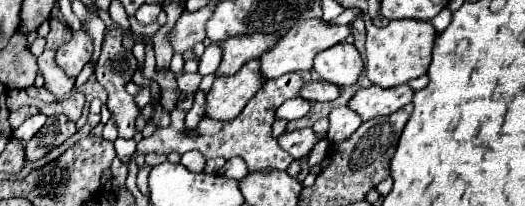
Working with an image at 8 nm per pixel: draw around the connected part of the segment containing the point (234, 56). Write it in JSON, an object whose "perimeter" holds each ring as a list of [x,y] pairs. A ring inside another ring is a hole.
{"perimeter":[[[251,33],[251,35],[235,35],[219,43],[223,49],[223,61],[217,69],[217,75],[231,75],[239,71],[247,61],[259,59],[263,53],[273,49],[277,41],[281,41],[281,35]]]}

